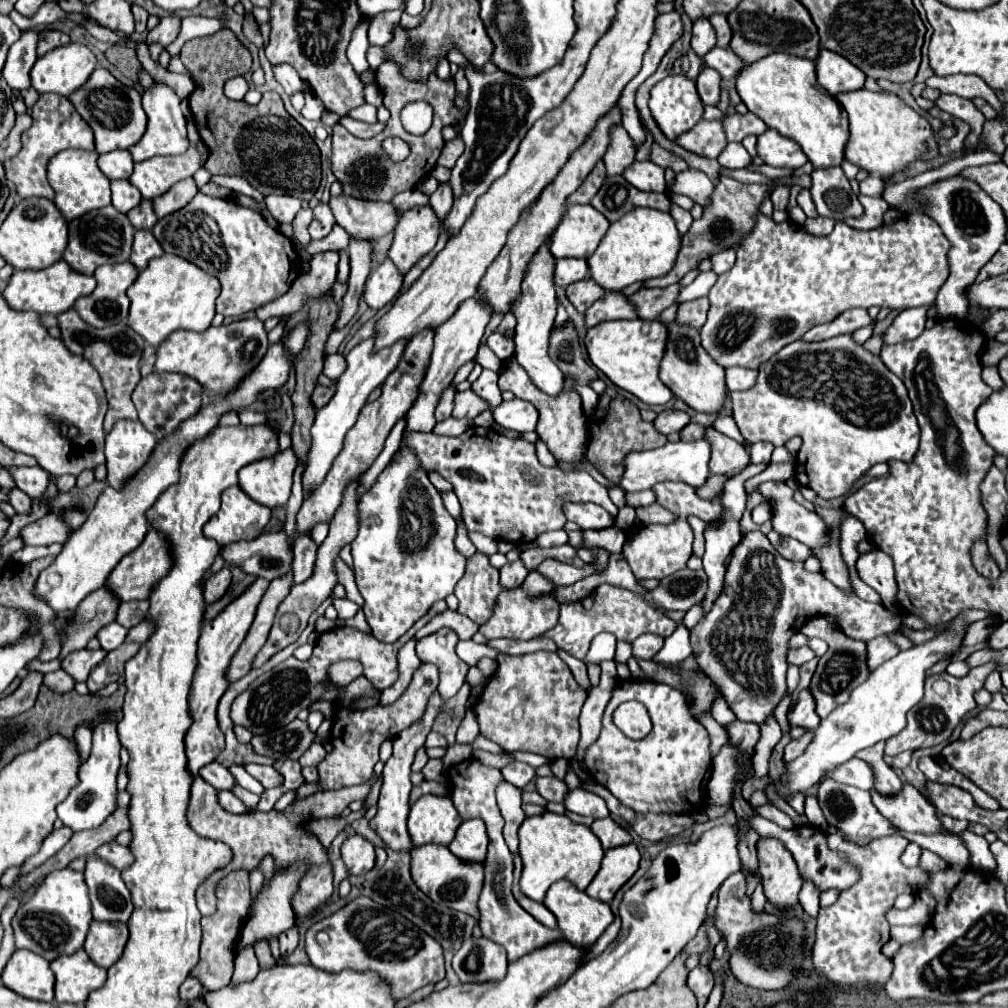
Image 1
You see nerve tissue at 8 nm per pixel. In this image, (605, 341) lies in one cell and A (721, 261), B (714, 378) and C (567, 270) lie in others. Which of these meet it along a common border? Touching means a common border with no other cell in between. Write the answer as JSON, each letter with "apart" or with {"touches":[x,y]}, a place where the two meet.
{"A":"apart","B":{"touches":[660,363]},"C":"apart"}

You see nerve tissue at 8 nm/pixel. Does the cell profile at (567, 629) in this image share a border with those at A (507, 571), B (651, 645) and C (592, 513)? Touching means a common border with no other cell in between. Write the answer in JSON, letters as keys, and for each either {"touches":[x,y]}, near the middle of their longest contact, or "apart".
{"A":"apart","B":{"touches":[651,633]},"C":"apart"}

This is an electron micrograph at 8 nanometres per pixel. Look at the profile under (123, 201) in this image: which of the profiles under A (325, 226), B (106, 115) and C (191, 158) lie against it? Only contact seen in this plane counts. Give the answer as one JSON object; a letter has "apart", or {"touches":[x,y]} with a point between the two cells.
{"A":"apart","B":"apart","C":{"touches":[136,188]}}

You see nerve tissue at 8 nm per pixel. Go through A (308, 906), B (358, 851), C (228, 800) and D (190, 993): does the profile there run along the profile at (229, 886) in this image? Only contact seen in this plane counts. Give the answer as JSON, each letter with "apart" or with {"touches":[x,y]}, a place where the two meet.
{"A":{"touches":[239,869]},"B":"apart","C":"apart","D":{"touches":[199,981]}}

